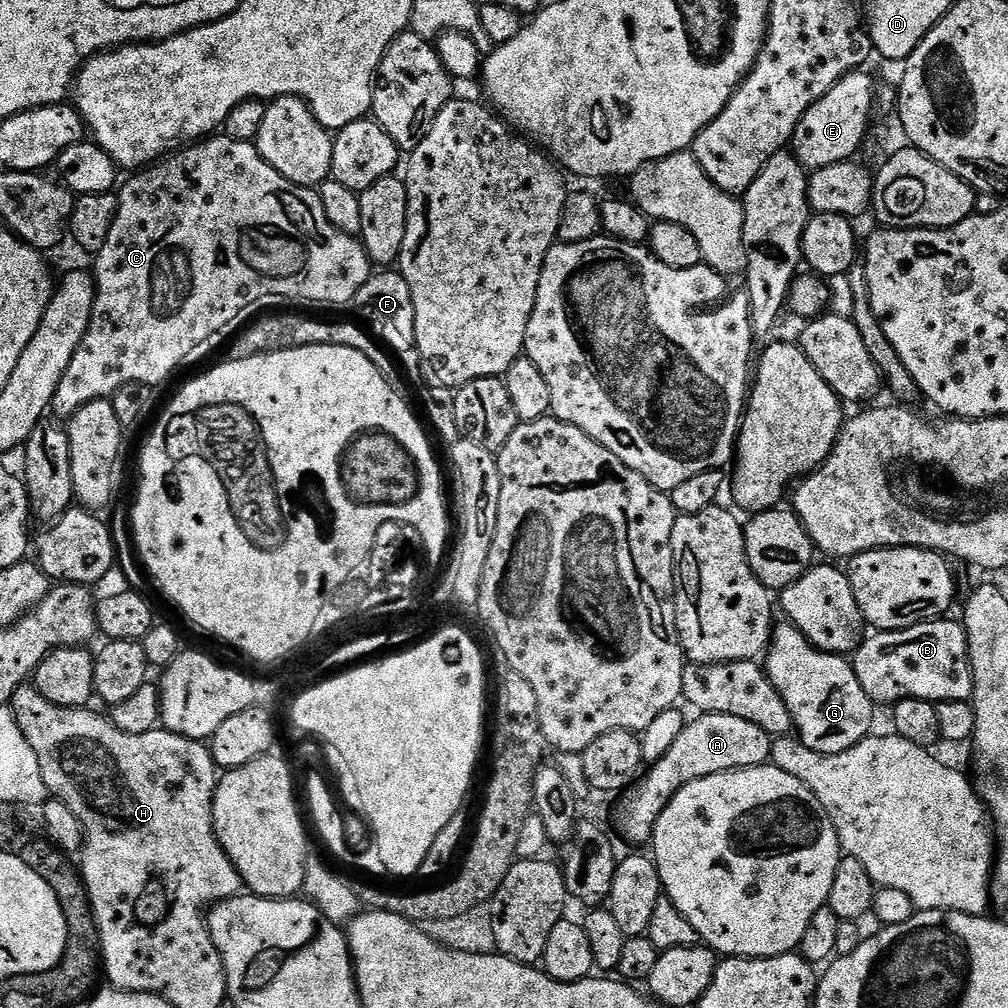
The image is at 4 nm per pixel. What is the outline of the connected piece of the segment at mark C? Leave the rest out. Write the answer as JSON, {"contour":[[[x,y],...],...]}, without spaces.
{"contour":[[[223,134],[193,142],[159,160],[147,168],[137,171],[128,181],[121,183],[116,196],[116,217],[114,226],[110,226],[110,238],[106,238],[106,246],[95,253],[96,297],[94,310],[90,318],[90,326],[66,370],[62,374],[62,382],[58,382],[58,390],[52,399],[51,415],[71,418],[82,406],[95,400],[109,399],[122,386],[130,382],[163,385],[163,380],[172,376],[172,371],[179,364],[188,360],[188,355],[195,348],[200,348],[211,336],[219,334],[223,328],[228,328],[251,304],[259,300],[268,300],[271,296],[285,296],[288,300],[313,300],[316,304],[351,305],[352,299],[362,290],[362,286],[373,275],[374,265],[368,259],[366,250],[359,239],[342,234],[334,226],[330,226],[330,218],[326,218],[326,210],[322,210],[319,191],[310,188],[300,188],[294,182],[287,180],[274,166],[270,166],[256,149],[255,143],[238,142]]]}

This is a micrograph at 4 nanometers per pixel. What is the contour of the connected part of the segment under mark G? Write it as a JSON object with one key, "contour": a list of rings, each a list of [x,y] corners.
{"contour":[[[791,622],[777,623],[766,653],[766,671],[792,712],[798,738],[818,754],[842,754],[873,731],[872,699],[843,655],[821,652]]]}

